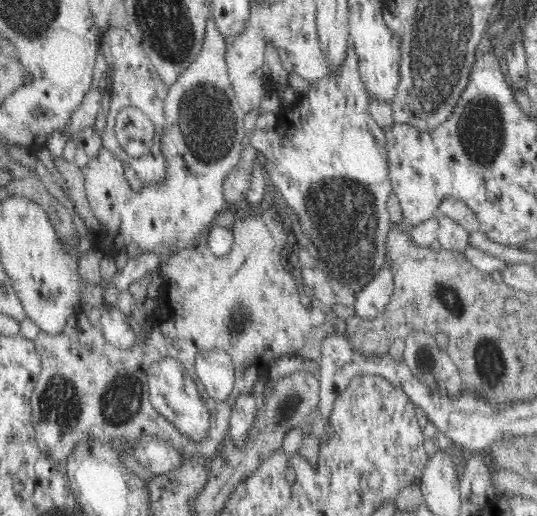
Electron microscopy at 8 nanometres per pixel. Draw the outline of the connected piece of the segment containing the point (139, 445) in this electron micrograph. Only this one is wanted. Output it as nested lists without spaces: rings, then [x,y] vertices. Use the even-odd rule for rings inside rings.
[[[146,438],[133,443],[133,456],[140,465],[156,476],[176,470],[183,463],[179,450],[159,438]]]

